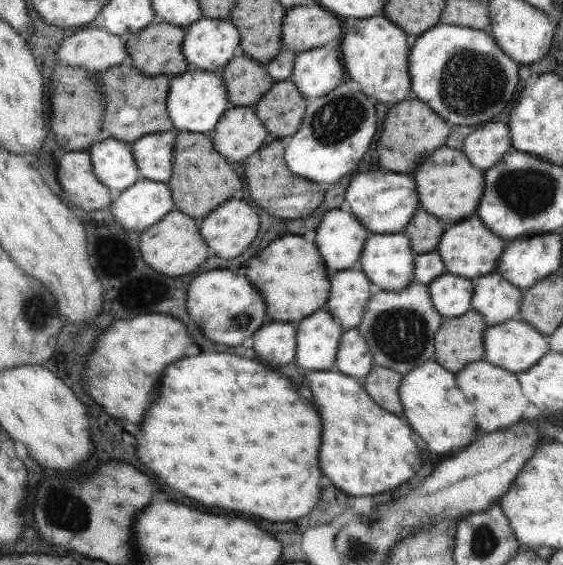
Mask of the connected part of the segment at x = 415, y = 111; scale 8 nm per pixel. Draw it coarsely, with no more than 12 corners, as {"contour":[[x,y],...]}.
{"contour":[[415,97],[393,104],[377,161],[393,173],[419,167],[450,126]]}

